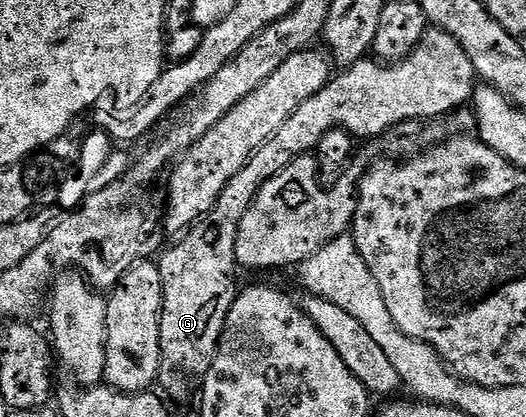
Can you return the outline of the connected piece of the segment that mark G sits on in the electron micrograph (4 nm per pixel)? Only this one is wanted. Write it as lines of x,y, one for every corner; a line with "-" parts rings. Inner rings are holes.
433,26
427,27
422,41
403,60
390,63
367,58
343,67
339,72
342,72
339,76
338,73
331,75
324,90
303,102
289,116
288,122
284,122
284,126
280,126
280,130
276,130
276,134
248,158
236,178
224,186
210,213
181,233
179,244
171,248
169,245
161,253
157,261
162,279
160,346
163,365
174,371
170,376
171,401
182,400
190,392
189,378
178,372
205,377
218,352
224,322
236,295
230,275
236,269
240,222
244,214
248,214
264,182
276,178
276,174
296,158
311,155
320,138
333,128
343,128
362,142
376,140
409,120
429,122
459,111
471,103
476,87
474,67
468,62
468,54
464,54
460,42
456,42
452,34

